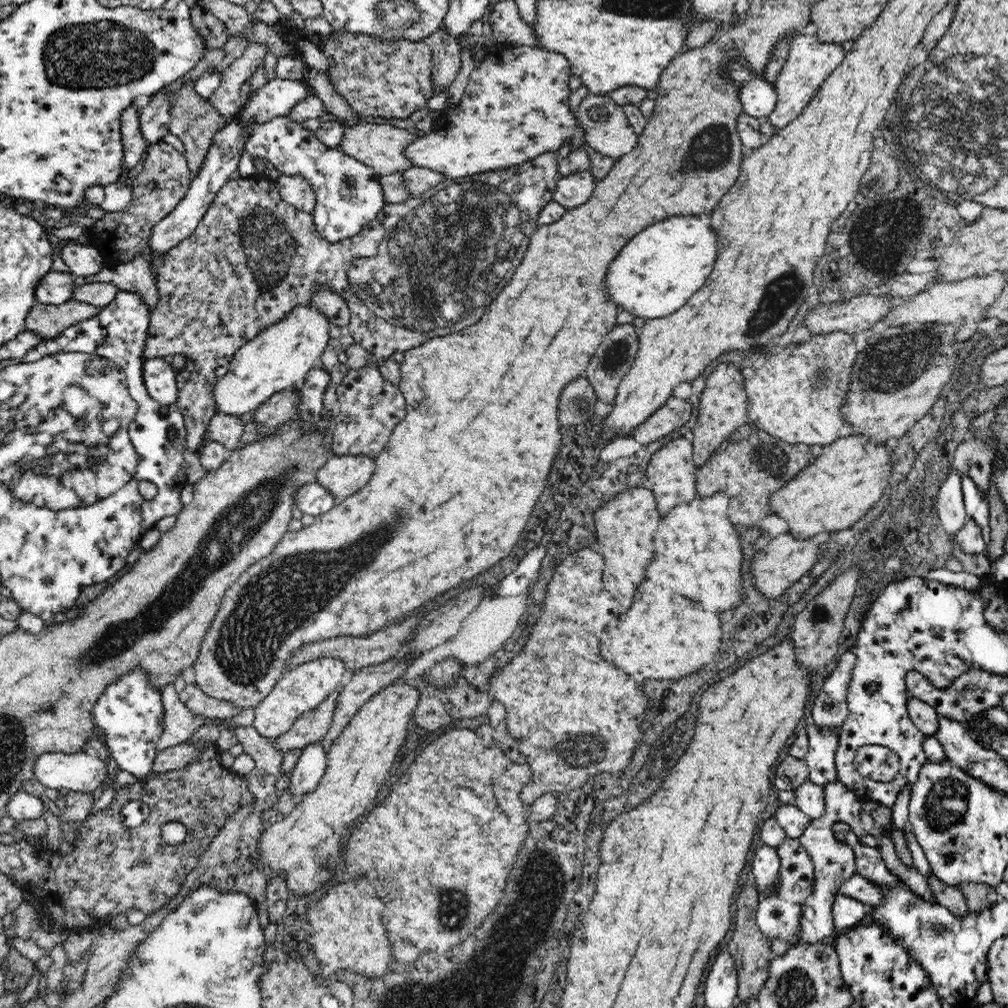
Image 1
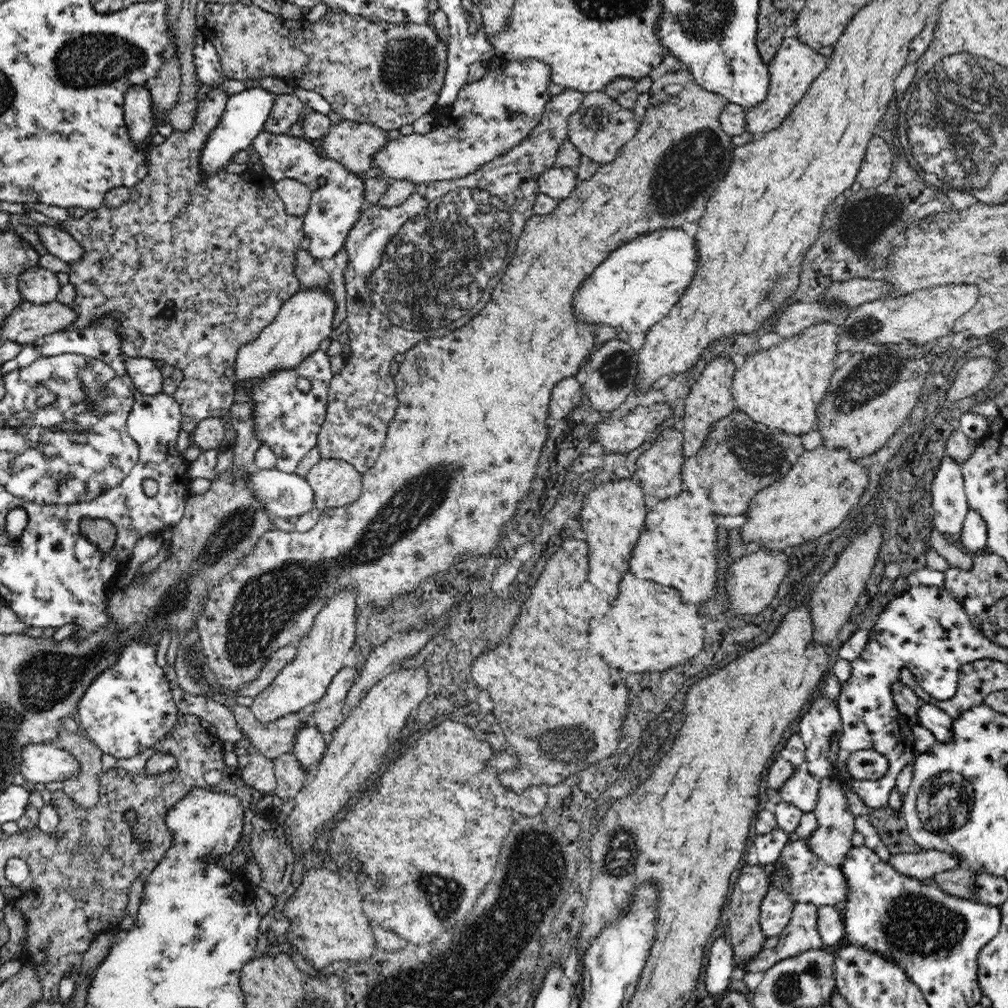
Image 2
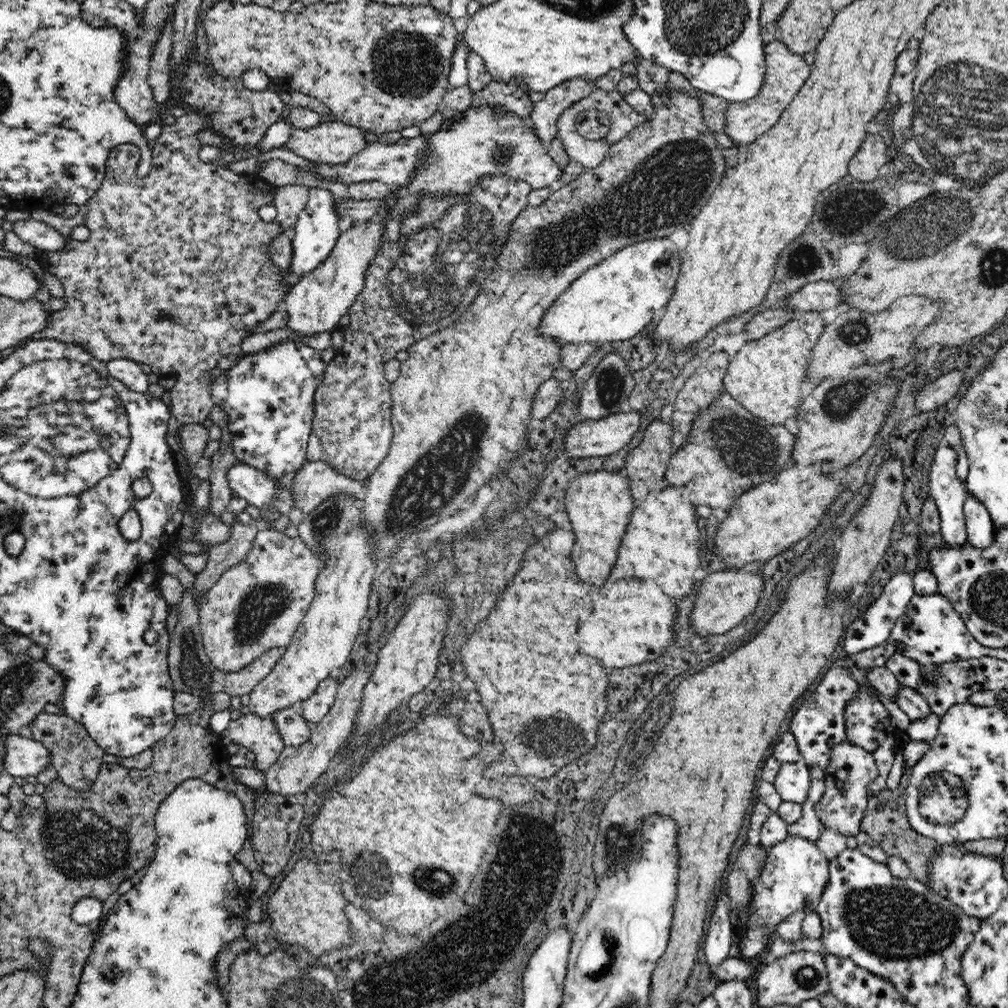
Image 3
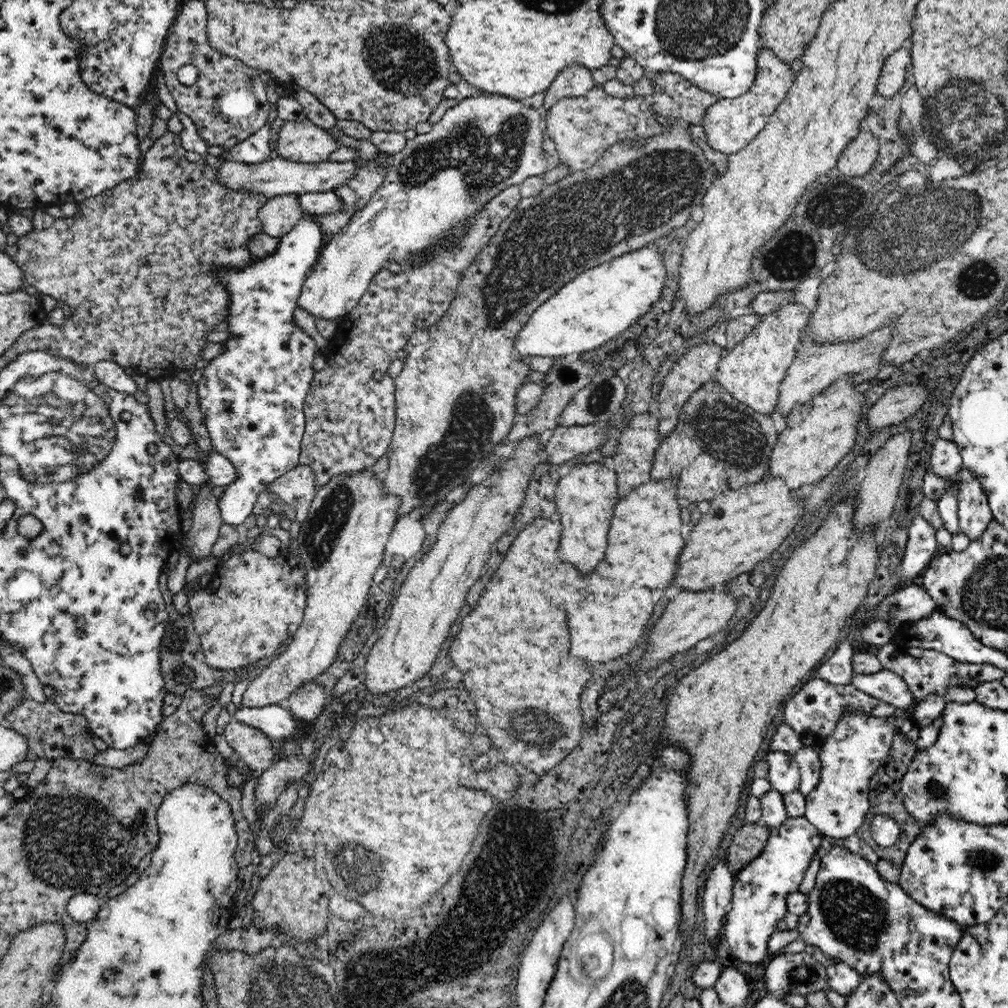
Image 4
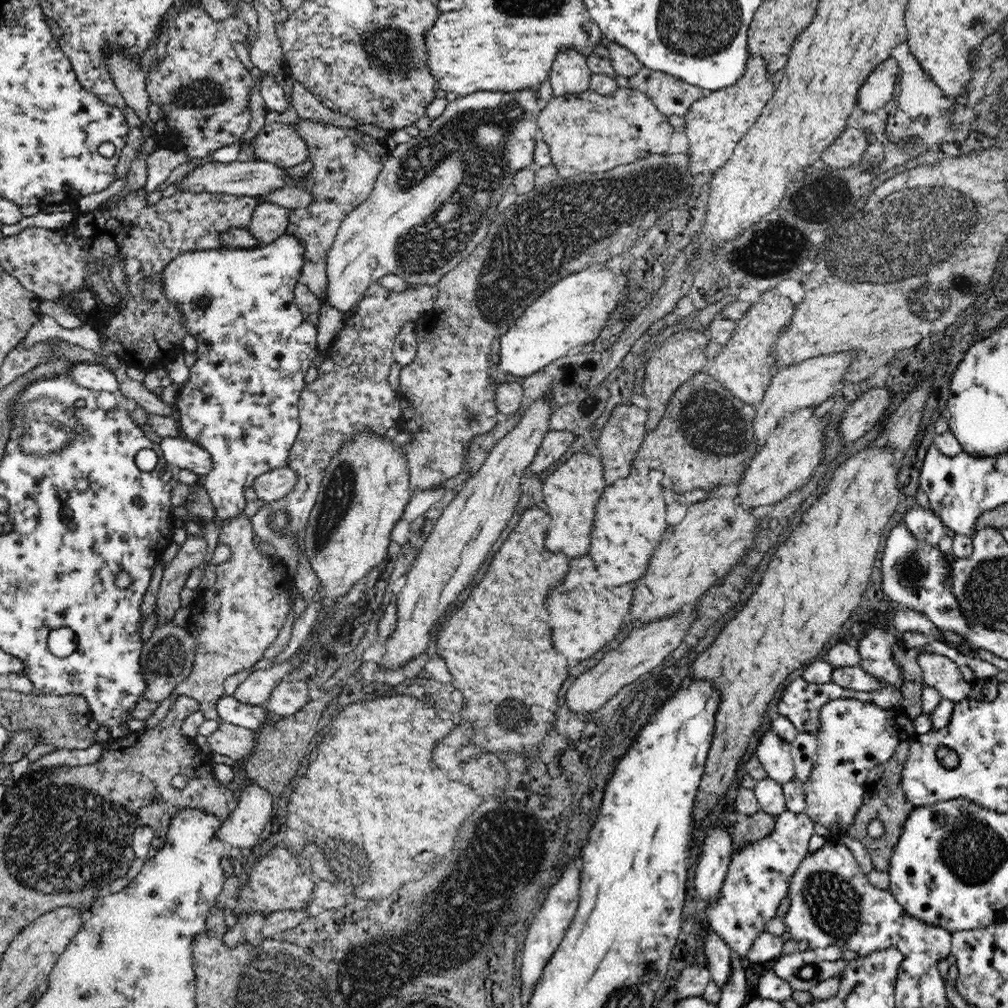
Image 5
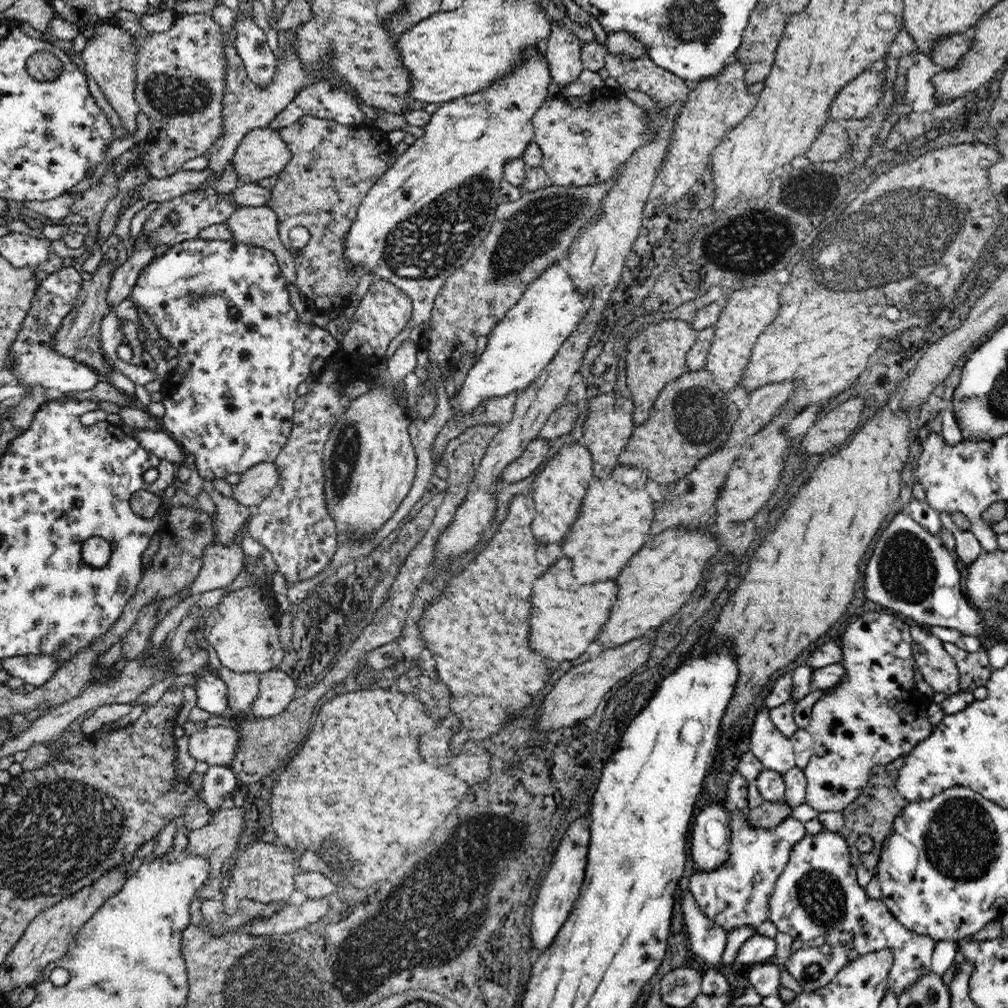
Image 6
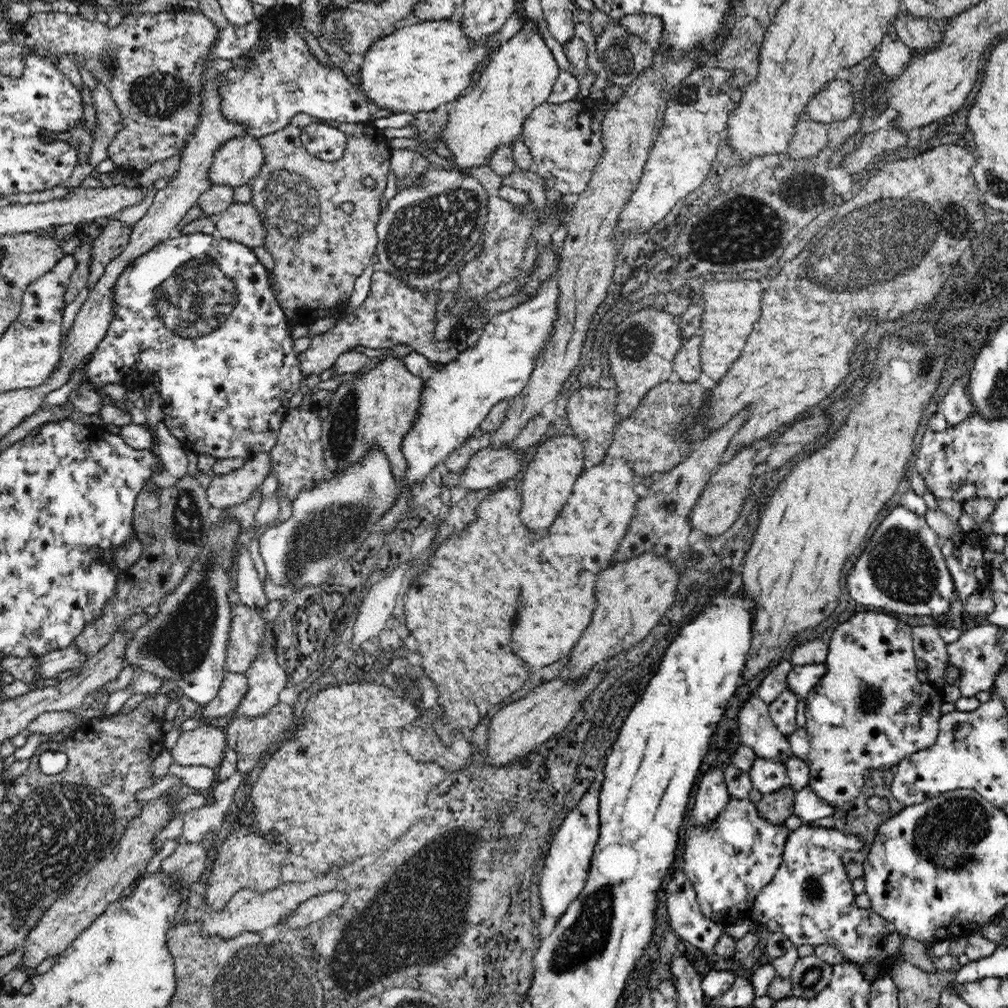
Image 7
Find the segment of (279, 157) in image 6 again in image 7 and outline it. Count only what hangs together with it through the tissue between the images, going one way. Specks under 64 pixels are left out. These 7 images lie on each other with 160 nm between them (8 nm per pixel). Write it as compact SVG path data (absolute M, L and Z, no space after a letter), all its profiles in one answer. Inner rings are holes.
M243 135L218 148L208 177L214 185L244 186L259 174L263 164L259 139Z

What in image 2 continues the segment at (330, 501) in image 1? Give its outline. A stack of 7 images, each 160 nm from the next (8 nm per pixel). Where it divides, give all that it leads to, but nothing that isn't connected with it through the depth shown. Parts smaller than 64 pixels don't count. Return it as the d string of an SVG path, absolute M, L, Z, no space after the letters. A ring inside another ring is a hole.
M258 469L246 475L246 487L272 517L300 517L315 508L314 489L296 473Z

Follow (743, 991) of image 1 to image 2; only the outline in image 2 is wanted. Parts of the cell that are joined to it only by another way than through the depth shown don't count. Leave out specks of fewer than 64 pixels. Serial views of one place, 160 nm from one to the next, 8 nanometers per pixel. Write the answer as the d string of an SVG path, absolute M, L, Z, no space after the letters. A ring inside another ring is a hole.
M746 864L740 872L734 885L734 890L730 894L728 924L726 929L726 941L733 948L733 956L737 969L742 968L744 962L750 962L754 956L758 956L763 951L764 941L767 939L759 923L759 914L762 899L769 887L768 866Z

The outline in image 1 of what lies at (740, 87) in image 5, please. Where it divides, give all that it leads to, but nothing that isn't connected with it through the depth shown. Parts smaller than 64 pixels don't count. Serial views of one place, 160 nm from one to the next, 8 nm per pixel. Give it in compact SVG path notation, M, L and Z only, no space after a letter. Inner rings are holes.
M795 35L788 50L787 62L774 84L777 104L770 112L767 122L776 129L782 129L790 124L791 120L800 116L800 112L814 99L828 76L845 60L845 54L842 43L826 44L816 35Z

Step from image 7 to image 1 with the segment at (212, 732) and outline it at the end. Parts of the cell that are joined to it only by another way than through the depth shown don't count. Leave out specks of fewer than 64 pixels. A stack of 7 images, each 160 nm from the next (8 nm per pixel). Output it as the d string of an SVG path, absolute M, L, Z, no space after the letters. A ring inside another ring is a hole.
M178 676L174 686L180 702L185 704L187 709L196 716L227 719L240 714L242 711L242 708L232 705L227 700L216 700L204 694L195 685L186 684L182 676ZM338 690L332 693L324 702L318 704L312 710L303 712L292 728L278 736L278 738L270 738L270 741L278 747L282 752L293 748L304 748L308 744L314 744L318 740L324 740L324 736L328 734L332 722L332 714L336 710L338 700Z

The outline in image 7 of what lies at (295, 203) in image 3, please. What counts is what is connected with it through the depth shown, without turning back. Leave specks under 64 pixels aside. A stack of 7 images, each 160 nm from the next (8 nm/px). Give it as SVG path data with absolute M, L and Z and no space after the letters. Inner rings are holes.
M233 203L215 224L218 236L240 242L250 248L262 246L266 229L258 210L252 204Z

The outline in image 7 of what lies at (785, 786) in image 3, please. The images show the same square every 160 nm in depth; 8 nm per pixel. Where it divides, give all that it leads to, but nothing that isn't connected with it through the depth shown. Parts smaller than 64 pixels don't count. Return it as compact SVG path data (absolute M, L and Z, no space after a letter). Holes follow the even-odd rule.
M754 693L741 707L737 716L742 744L749 746L760 758L771 758L786 762L793 756L787 735L782 734L774 724L766 704L756 693Z

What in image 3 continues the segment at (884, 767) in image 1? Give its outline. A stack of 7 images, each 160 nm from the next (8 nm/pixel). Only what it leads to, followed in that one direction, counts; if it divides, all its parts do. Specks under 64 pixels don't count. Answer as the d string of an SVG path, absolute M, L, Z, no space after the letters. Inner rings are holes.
M849 740L832 748L830 764L825 769L826 790L814 806L814 811L825 827L832 827L848 836L856 836L861 829L861 820L869 801L868 786L879 775L871 752L852 744Z

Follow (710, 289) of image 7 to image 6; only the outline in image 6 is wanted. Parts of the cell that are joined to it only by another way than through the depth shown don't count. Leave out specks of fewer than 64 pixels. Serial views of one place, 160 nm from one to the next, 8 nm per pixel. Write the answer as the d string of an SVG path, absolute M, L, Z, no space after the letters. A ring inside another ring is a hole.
M762 286L742 288L742 290L728 293L720 300L723 303L722 312L713 325L714 340L710 344L705 369L712 375L712 379L716 381L720 389L730 392L740 384L758 336L778 316L779 304L776 300L776 292Z

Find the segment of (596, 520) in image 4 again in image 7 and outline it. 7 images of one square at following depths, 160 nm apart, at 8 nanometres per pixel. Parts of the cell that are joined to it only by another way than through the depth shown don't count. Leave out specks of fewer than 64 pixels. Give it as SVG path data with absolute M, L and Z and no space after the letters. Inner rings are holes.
M569 432L561 436L545 438L523 476L522 488L522 522L530 530L548 530L550 524L558 518L564 502L572 492L574 482L585 470L584 445Z

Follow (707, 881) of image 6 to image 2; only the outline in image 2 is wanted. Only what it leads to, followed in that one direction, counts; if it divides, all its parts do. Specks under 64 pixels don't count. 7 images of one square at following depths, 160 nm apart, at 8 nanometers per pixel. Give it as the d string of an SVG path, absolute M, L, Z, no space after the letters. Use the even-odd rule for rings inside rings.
M793 840L787 842L778 856L777 866L784 867L784 880L788 895L794 899L794 904L812 903L819 906L836 905L848 896L848 883L846 877L839 867L834 867L822 862L816 855L812 854L805 841Z

